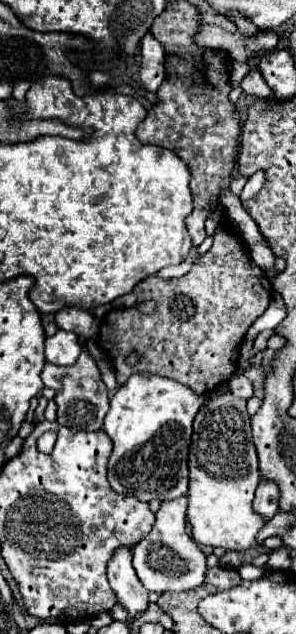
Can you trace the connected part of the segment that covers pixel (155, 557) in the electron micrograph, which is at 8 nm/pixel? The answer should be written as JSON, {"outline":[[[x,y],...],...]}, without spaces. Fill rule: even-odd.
{"outline":[[[186,497],[164,501],[156,513],[156,523],[152,531],[134,545],[134,569],[148,591],[188,591],[198,587],[206,577],[206,555],[200,551],[198,543],[192,541],[192,537],[186,533],[186,507]]]}

